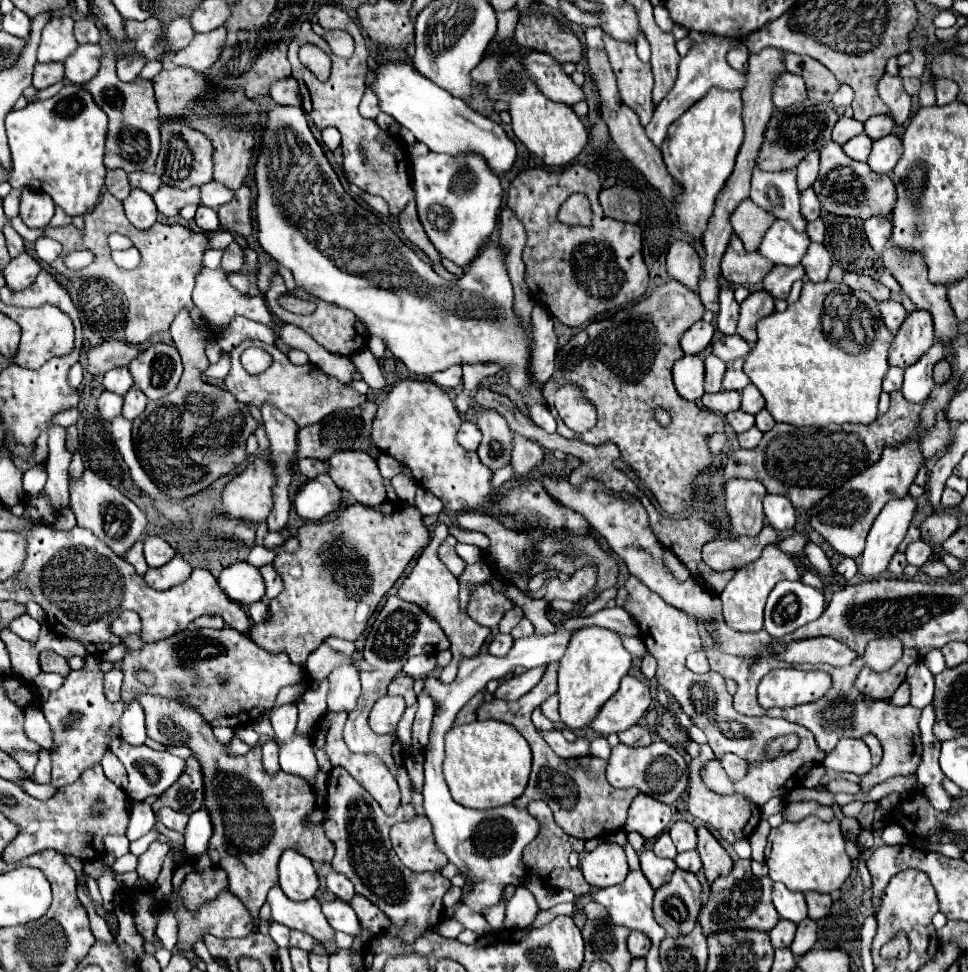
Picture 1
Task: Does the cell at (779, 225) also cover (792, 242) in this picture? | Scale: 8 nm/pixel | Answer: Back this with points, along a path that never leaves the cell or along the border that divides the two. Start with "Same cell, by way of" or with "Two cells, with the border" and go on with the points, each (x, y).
Same cell, by way of (787, 229)

